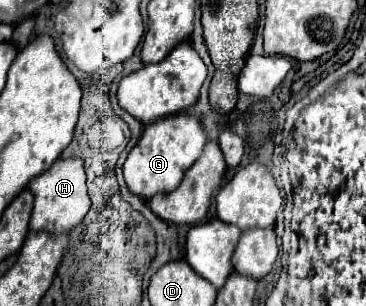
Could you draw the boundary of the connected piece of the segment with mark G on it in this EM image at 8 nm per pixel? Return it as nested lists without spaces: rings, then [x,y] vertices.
[[[173,114],[147,124],[137,146],[129,152],[123,164],[123,176],[129,190],[141,198],[151,198],[157,192],[173,192],[187,168],[201,156],[205,142],[205,130],[191,114]]]

